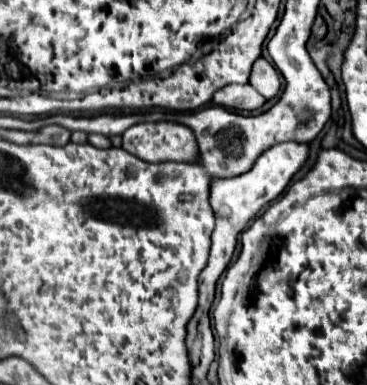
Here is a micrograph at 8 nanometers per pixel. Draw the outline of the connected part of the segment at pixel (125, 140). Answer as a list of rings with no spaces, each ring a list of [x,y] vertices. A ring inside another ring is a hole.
[[[142,123],[122,135],[122,149],[148,163],[196,163],[200,157],[192,129],[180,123]]]

